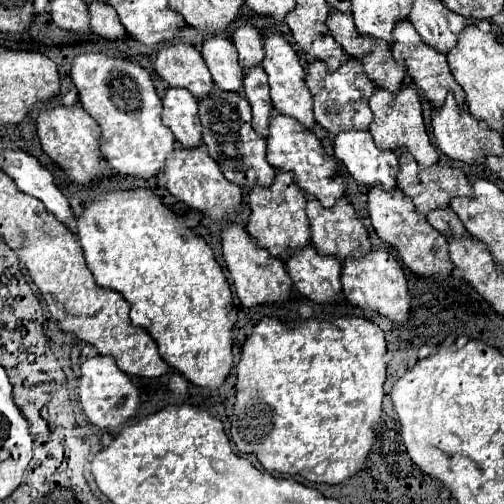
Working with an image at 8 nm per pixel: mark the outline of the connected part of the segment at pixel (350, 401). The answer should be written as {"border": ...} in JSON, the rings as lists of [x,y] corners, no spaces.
{"border":[[[340,316],[332,320],[282,322],[262,318],[246,338],[236,364],[236,404],[230,438],[242,454],[254,454],[264,470],[302,476],[310,482],[340,484],[356,474],[374,442],[374,426],[382,416],[386,380],[384,332],[368,318]]]}

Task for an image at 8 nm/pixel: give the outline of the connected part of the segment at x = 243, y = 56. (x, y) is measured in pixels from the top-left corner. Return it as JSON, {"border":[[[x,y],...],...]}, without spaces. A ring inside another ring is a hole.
{"border":[[[240,20],[238,28],[232,32],[232,40],[234,40],[234,46],[236,46],[238,56],[240,56],[240,66],[244,70],[248,70],[250,66],[262,64],[264,50],[262,50],[260,30],[256,30],[250,22]]]}

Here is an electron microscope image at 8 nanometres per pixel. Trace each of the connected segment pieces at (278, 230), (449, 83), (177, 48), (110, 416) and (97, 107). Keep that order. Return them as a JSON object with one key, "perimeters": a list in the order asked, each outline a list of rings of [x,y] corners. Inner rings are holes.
{"perimeters":[[[[276,170],[272,186],[252,186],[252,190],[248,190],[246,202],[250,208],[246,230],[256,240],[256,244],[266,248],[272,256],[284,260],[288,248],[302,248],[310,242],[310,222],[304,212],[306,194],[296,186],[292,172]]],[[[400,20],[396,22],[394,26],[394,42],[392,42],[392,56],[396,60],[404,60],[406,62],[406,68],[408,68],[408,74],[412,76],[414,84],[424,92],[424,96],[434,104],[434,106],[440,106],[446,98],[448,92],[454,94],[454,98],[464,104],[464,90],[460,88],[460,84],[452,78],[452,72],[450,72],[450,66],[446,62],[446,54],[440,54],[438,50],[432,50],[432,46],[428,46],[418,34],[416,34],[416,28],[412,26],[412,22],[408,20]]],[[[168,42],[154,54],[154,70],[170,86],[188,88],[196,98],[204,98],[212,90],[212,76],[202,54],[186,42]]],[[[96,354],[92,358],[86,358],[80,364],[80,402],[84,408],[84,414],[90,418],[92,424],[100,428],[122,428],[128,424],[128,420],[136,414],[140,400],[138,400],[138,388],[130,382],[128,374],[124,374],[112,356]]],[[[80,52],[74,56],[72,82],[78,88],[80,104],[100,126],[102,156],[114,172],[150,178],[164,168],[164,160],[176,146],[174,134],[162,124],[158,98],[150,74],[134,58],[112,58],[106,52]]]]}

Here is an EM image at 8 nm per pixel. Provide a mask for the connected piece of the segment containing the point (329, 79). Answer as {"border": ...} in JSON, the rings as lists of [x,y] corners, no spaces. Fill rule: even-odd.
{"border":[[[348,56],[334,72],[328,70],[326,62],[310,62],[306,66],[304,82],[314,98],[314,118],[328,132],[338,134],[340,130],[350,130],[350,128],[366,130],[370,126],[372,110],[368,106],[368,100],[374,92],[374,84],[370,82],[368,76],[364,76],[364,68],[360,60]]]}

